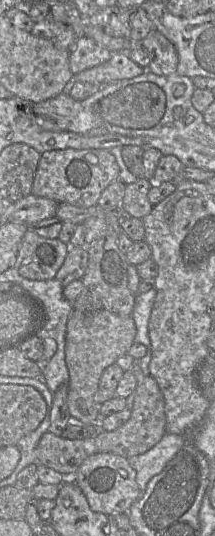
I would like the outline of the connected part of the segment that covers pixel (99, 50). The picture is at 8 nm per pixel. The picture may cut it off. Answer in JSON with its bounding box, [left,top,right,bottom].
[69,37,112,75]

